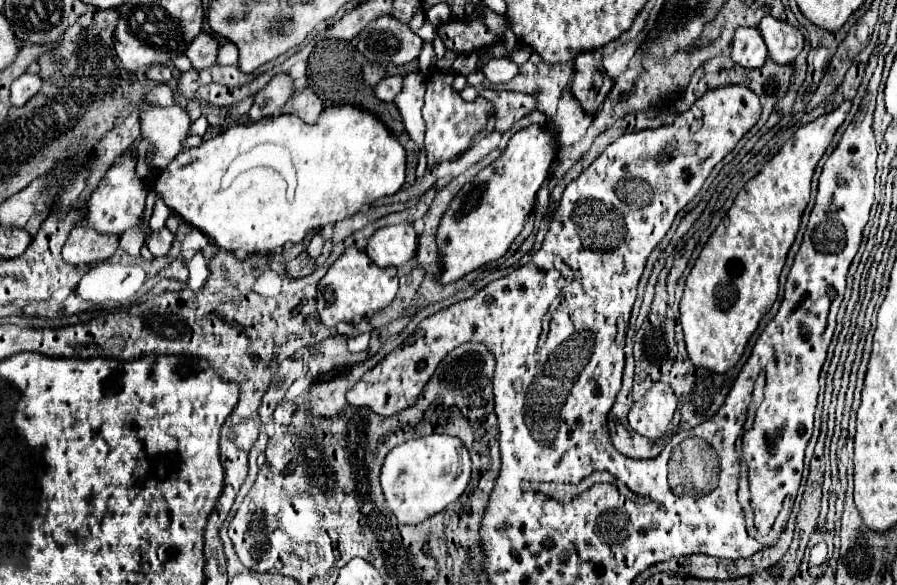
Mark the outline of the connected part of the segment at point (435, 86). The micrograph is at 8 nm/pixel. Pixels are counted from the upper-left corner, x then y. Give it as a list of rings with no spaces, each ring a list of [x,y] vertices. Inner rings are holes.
[[[433,72],[427,76],[427,92],[425,92],[425,106],[423,106],[423,120],[425,120],[425,156],[427,156],[427,170],[441,162],[451,162],[453,158],[465,154],[475,138],[485,130],[489,118],[493,116],[493,104],[489,100],[477,96],[473,102],[461,98],[457,90],[453,90],[453,74],[451,72]]]

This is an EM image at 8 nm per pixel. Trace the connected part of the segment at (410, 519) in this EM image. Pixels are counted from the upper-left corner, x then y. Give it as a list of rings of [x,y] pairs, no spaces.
[[[431,434],[395,446],[381,468],[381,488],[399,524],[419,524],[457,502],[471,480],[471,460],[459,438]]]

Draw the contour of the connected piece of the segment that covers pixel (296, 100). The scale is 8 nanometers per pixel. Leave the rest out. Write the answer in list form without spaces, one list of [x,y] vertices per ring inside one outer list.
[[[305,88],[283,106],[283,112],[299,116],[307,124],[313,124],[321,116],[323,108],[325,104],[321,104],[321,98],[311,88]]]

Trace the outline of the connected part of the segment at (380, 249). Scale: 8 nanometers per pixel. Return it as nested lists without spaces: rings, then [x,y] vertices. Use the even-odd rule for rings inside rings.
[[[411,224],[379,228],[365,248],[367,256],[381,268],[403,266],[417,252],[417,234]]]

